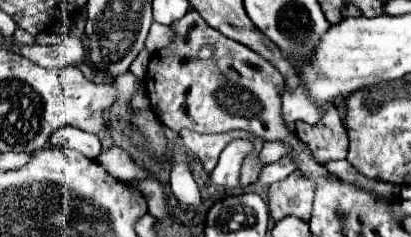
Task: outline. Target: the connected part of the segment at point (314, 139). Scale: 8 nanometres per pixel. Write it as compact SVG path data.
M325 107L321 123L295 123L295 135L313 151L313 159L319 159L319 163L347 157L349 139L335 107Z

